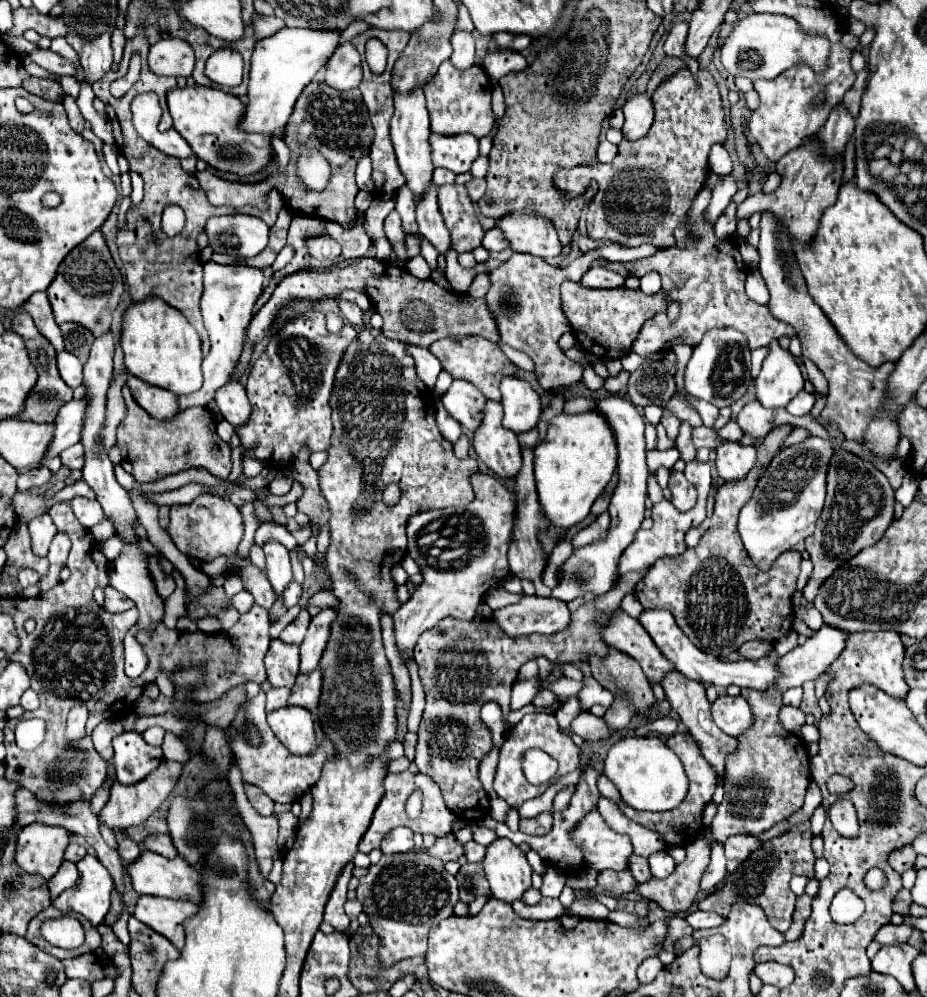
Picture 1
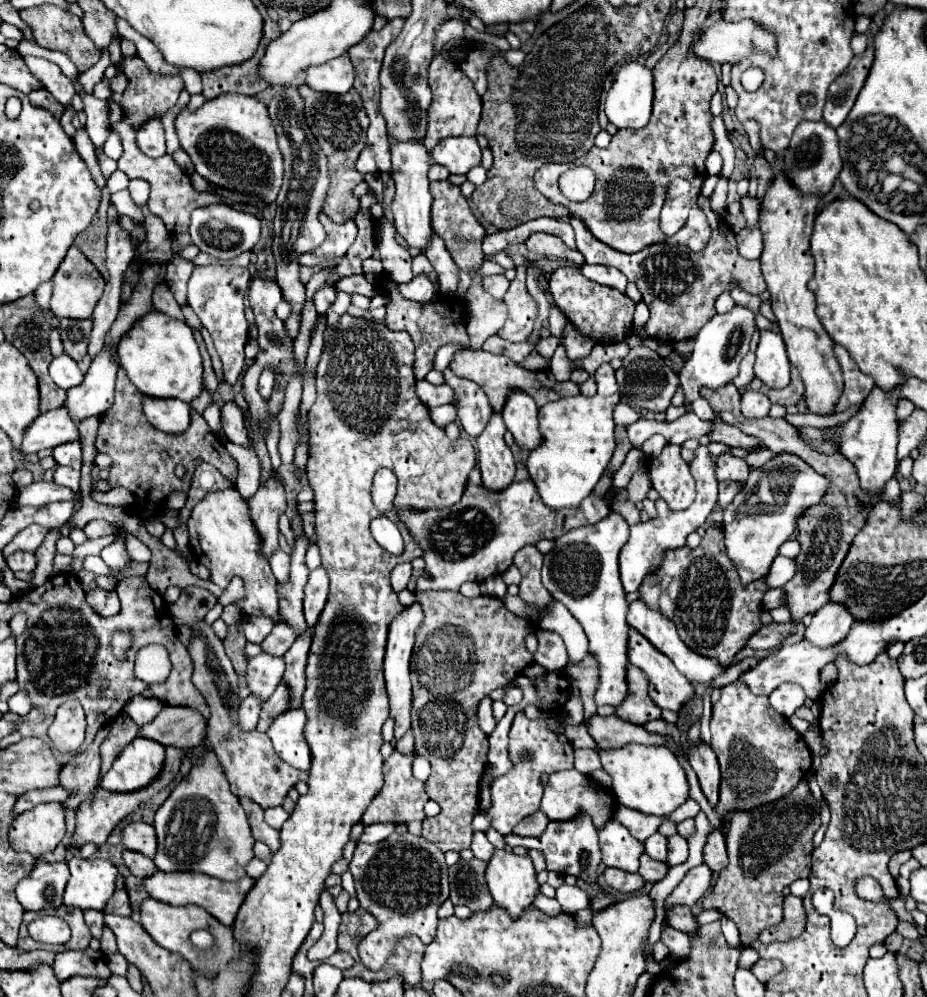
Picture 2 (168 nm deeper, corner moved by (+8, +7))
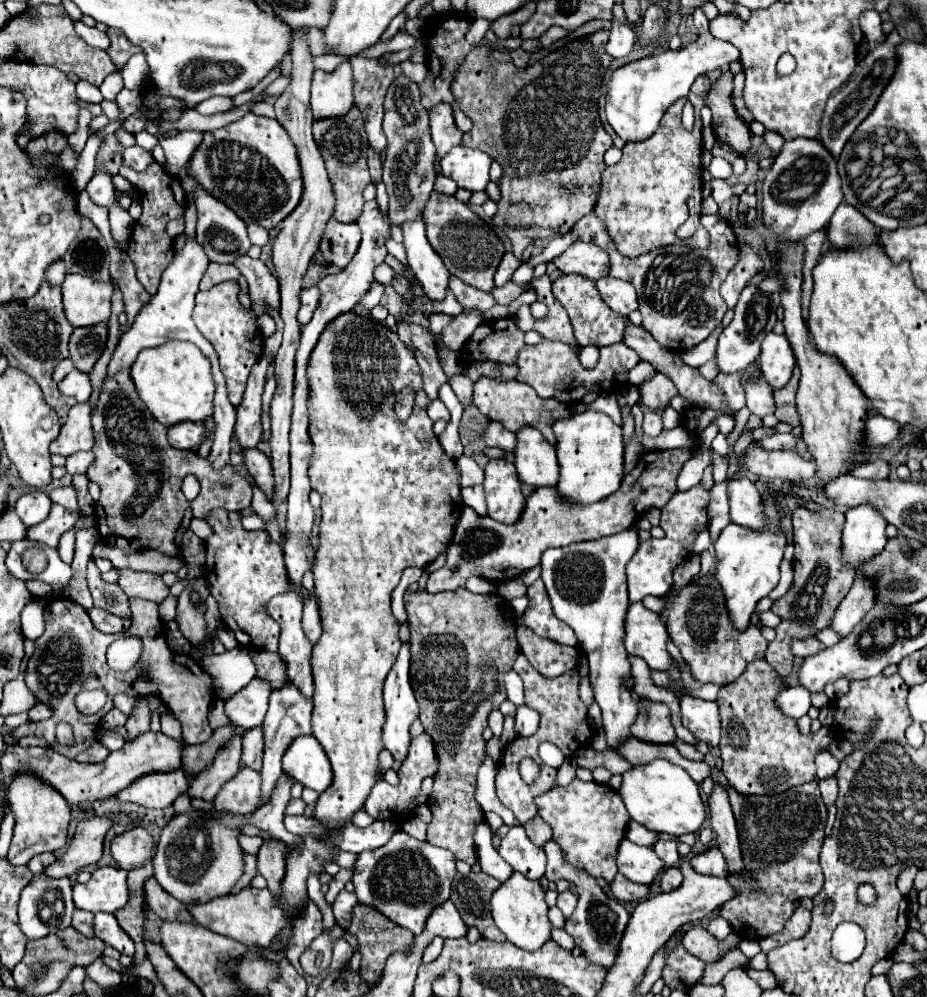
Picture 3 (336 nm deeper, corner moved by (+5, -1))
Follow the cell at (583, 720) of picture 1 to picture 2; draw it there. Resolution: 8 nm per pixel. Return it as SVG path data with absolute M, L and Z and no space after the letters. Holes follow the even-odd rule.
M594 714L586 722L588 734L596 740L600 748L620 748L628 742L638 742L638 744L664 744L664 738L658 734L646 732L642 726L630 724L620 720L618 716L608 716L602 718Z

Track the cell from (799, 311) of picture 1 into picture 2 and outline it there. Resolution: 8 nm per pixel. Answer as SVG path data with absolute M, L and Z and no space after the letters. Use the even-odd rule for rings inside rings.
M834 344L834 354L836 354L842 374L844 374L844 392L832 410L832 414L840 414L852 406L858 406L872 390L874 380L872 380L872 376L864 376L864 372L860 372L860 368L856 368L852 358L848 356L848 352L844 348L840 348L840 344Z

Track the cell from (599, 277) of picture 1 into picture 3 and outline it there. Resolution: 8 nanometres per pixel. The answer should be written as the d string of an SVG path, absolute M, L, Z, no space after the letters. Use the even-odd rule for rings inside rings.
M607 276L607 278L597 280L597 288L599 288L603 302L621 316L629 316L633 310L639 308L635 288L633 288L633 284L629 284L625 280L615 280L615 278Z

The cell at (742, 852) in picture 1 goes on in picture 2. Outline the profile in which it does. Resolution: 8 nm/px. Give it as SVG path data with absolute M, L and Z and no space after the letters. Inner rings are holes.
M712 830L708 836L708 842L704 846L704 862L714 870L720 872L728 864L726 856L726 838L720 830Z

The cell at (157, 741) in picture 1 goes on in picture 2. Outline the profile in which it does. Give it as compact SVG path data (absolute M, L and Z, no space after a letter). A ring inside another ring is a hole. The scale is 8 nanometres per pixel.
M142 694L140 696L132 696L128 700L128 704L124 706L124 710L128 712L128 716L134 720L134 724L138 728L142 728L144 724L150 724L150 720L156 718L156 714L160 712L160 708L164 706L162 700L156 700L154 696L152 698L144 698Z

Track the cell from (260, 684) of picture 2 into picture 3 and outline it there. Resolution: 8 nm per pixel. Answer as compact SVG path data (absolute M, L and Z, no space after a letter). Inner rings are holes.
M253 678L249 686L239 690L235 696L231 696L225 702L225 714L229 722L245 730L261 726L267 712L269 694L271 694L269 684L265 680Z

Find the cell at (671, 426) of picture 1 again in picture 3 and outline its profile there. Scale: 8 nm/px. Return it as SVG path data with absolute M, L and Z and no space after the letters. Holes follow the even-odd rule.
M661 372L655 374L653 380L645 382L643 386L639 386L641 390L641 402L649 408L649 410L665 410L669 400L673 396L677 396L675 392L675 384L671 384L669 376L663 376Z

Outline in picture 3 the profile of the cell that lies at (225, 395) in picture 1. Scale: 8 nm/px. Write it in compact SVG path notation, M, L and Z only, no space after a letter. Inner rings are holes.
M251 448L251 450L245 450L243 452L243 458L245 458L245 466L249 470L249 474L253 476L255 484L265 492L265 496L271 500L273 498L273 492L275 492L275 482L273 482L273 470L271 470L271 462L269 458L259 452L257 448Z

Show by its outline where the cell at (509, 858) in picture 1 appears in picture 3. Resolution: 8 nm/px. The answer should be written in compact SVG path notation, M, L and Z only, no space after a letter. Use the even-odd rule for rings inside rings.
M513 872L513 876L507 880L507 884L501 884L501 888L493 892L491 906L493 906L495 924L503 930L507 940L511 944L515 944L517 948L535 952L547 940L551 940L551 922L547 918L549 908L545 904L545 892L537 880L527 880L523 874Z

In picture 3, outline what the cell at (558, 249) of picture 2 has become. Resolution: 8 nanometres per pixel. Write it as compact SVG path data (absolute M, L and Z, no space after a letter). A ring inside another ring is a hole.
M575 242L567 252L563 252L553 262L563 274L575 272L591 280L599 280L609 274L609 256L607 252L603 252L603 248L595 248L595 244Z

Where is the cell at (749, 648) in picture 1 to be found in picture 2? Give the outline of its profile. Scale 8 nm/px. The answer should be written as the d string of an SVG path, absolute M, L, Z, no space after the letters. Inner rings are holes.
M768 624L768 626L762 626L758 632L754 632L750 638L748 638L748 648L752 650L768 650L768 648L774 648L778 646L788 634L794 634L794 626L792 624Z

